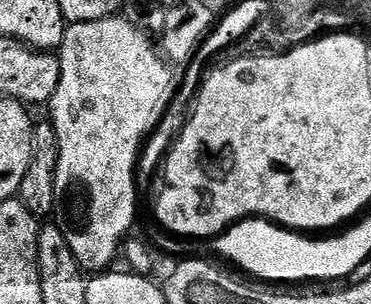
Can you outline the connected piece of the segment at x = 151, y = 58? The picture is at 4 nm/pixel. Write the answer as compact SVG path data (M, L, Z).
M124 16L71 23L64 33L58 57L60 79L50 103L50 121L58 144L54 196L57 203L63 204L72 186L81 186L88 197L88 215L84 222L63 223L62 229L77 256L119 255L136 222L136 157L144 137L163 120L176 94L173 67L162 57L151 37Z

